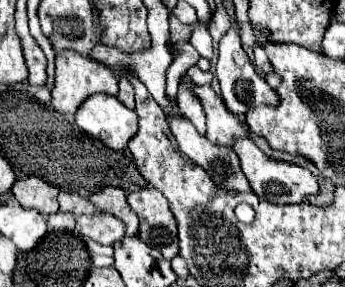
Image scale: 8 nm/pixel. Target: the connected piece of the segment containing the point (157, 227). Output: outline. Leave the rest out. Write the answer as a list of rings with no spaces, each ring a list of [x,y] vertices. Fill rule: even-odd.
[[[144,188],[130,192],[128,204],[140,218],[140,240],[156,246],[166,260],[172,260],[178,254],[178,232],[166,198],[154,188]]]

